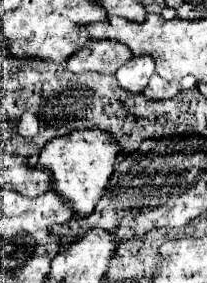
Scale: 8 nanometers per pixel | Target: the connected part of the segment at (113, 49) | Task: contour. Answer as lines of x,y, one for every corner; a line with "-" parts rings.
89,41
81,51
71,55
65,67
71,73
101,73
113,75
123,63
131,59
129,47
119,41

